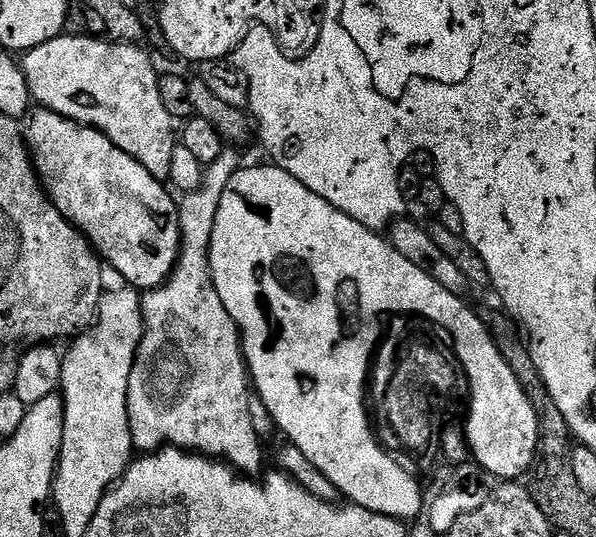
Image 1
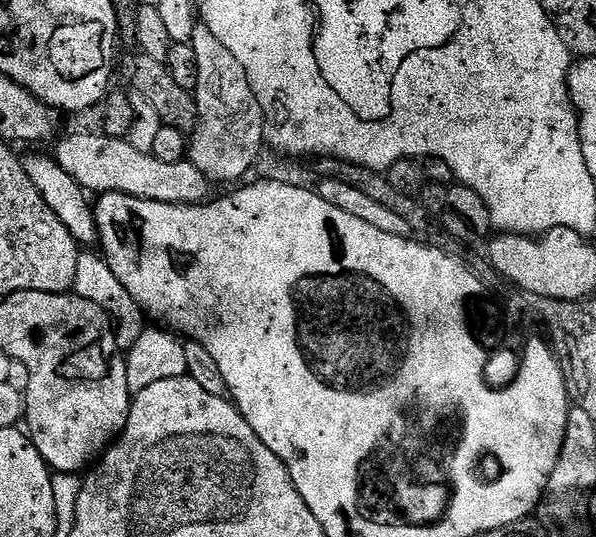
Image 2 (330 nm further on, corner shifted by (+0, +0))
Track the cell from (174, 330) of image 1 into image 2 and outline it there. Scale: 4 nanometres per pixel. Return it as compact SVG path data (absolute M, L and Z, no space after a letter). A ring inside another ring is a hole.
M197 26L192 31L191 44L198 54L198 86L196 98L196 127L190 136L190 159L209 181L243 181L252 163L265 147L264 111L246 78L246 70L238 58L214 38L210 28Z

